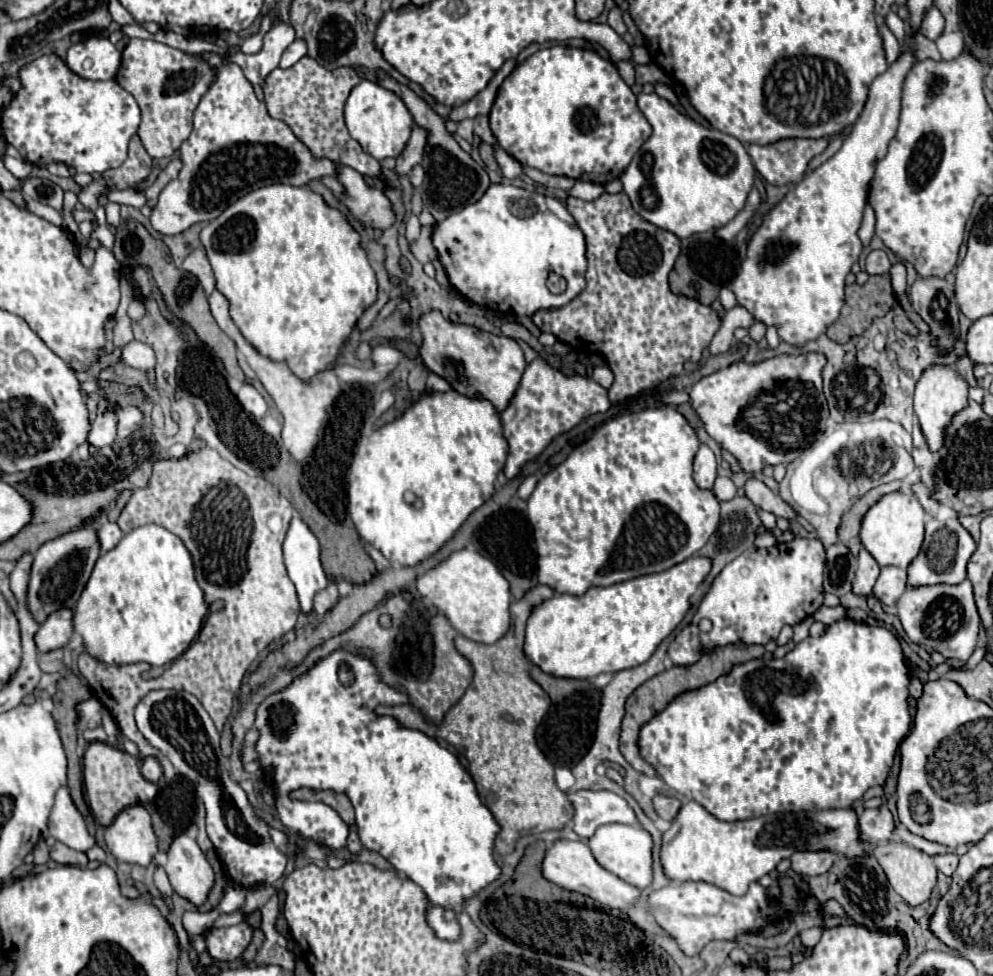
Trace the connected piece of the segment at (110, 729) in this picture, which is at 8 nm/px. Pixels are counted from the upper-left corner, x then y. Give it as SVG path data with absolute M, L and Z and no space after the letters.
M105 712L105 716L103 716L103 730L107 732L107 744L113 746L117 742L117 724L113 722L109 712Z

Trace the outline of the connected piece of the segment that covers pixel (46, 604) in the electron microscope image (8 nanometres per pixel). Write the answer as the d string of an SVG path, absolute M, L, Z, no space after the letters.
M101 510L97 516L89 518L89 522L83 522L77 526L77 530L69 530L69 534L61 534L45 544L35 554L35 562L31 568L31 580L29 580L29 596L27 604L31 614L37 622L43 622L51 612L59 608L73 608L83 592L83 584L87 584L91 570L99 558L101 546L97 538L97 528L101 520L105 518L105 510Z

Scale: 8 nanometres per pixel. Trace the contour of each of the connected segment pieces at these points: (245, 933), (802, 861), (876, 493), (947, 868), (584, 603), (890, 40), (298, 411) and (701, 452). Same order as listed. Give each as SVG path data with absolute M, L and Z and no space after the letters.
M243 924L209 930L205 934L207 950L217 960L235 960L243 954L247 944L251 942L251 928L243 928Z
M817 850L817 852L795 852L791 856L791 864L793 870L799 872L801 876L817 876L817 874L825 874L831 866L833 860L837 858L837 854L829 852L829 850Z
M891 482L891 484L885 484L885 486L877 486L873 488L871 492L867 492L863 498L859 498L841 518L841 530L837 530L839 534L839 540L853 552L857 554L859 548L861 548L861 542L859 542L859 528L861 528L861 518L865 516L865 512L887 492L895 492L899 490L901 482Z
M947 852L947 854L935 854L935 856L933 856L933 860L935 860L935 866L937 866L943 874L951 876L951 874L955 872L955 868L957 868L959 856L957 856L957 854L953 854L953 852Z
M693 556L665 572L659 574L647 574L639 576L627 582L619 582L613 586L597 586L589 588L581 596L553 596L533 608L533 614L527 620L525 628L525 646L523 652L527 660L531 660L535 666L539 666L545 674L559 676L559 678L577 678L587 680L603 672L619 672L625 668L639 666L641 662L647 662L655 648L677 628L677 624L683 620L683 616L689 610L689 596L697 590L697 586L703 582L707 572L711 570L709 558Z
M879 24L879 26L877 26L877 30L879 30L881 40L883 40L883 48L885 48L887 62L895 62L895 60L897 60L897 56L899 56L899 50L901 50L901 46L899 46L897 38L891 34L891 30L889 30L885 24Z
M219 290L211 292L209 306L211 306L211 314L217 320L219 328L227 336L231 336L235 340L239 352L245 356L247 364L255 370L259 382L263 384L263 388L267 390L267 394L273 398L277 410L281 412L281 416L283 416L283 442L285 442L285 448L289 450L289 454L293 458L305 460L315 450L315 446L317 446L317 434L319 434L319 430L325 424L328 424L329 410L333 408L333 402L335 402L335 398L341 392L341 385L337 375L335 375L335 370L327 368L321 374L317 374L317 378L311 378L309 382L297 378L289 370L289 366L285 362L273 362L271 358L265 358L263 354L259 354L257 348L249 346L249 342L245 342L245 336L237 330L235 322L229 318L229 300Z
M705 444L699 446L695 460L693 460L693 480L699 488L713 488L713 482L717 478L717 460L711 448Z

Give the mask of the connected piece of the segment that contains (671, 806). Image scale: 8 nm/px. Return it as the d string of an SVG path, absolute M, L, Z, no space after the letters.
M657 794L653 798L653 808L655 812L663 818L663 820L673 820L681 808L681 800L677 798L669 798L669 796L663 796L663 794Z

